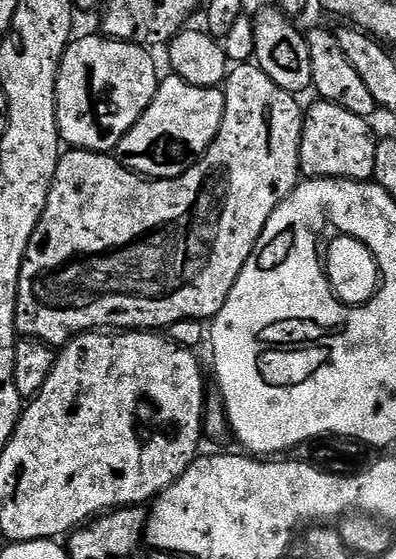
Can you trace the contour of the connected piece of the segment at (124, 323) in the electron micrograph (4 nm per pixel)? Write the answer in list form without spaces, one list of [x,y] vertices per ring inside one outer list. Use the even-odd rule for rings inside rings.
[[[238,63],[225,77],[223,85],[225,94],[225,113],[223,114],[223,122],[219,126],[219,134],[215,138],[215,142],[211,142],[211,146],[203,154],[203,158],[195,166],[191,166],[182,176],[176,176],[173,180],[155,180],[139,176],[130,168],[125,167],[116,155],[106,154],[104,152],[82,152],[80,150],[69,150],[62,155],[57,169],[55,170],[55,178],[53,185],[49,191],[47,198],[47,206],[43,210],[43,214],[39,218],[39,226],[35,230],[35,234],[31,238],[31,242],[27,246],[27,254],[23,258],[23,266],[21,267],[21,277],[19,278],[19,286],[17,287],[17,335],[21,338],[30,340],[42,340],[44,344],[50,346],[64,346],[73,339],[74,336],[80,336],[82,332],[96,332],[98,330],[169,330],[172,324],[181,324],[184,320],[205,320],[212,321],[213,317],[219,314],[219,310],[223,310],[223,306],[227,302],[227,298],[231,294],[231,290],[235,286],[235,282],[239,278],[239,274],[243,270],[243,266],[247,262],[247,258],[251,258],[251,254],[255,250],[255,246],[259,242],[259,238],[263,234],[263,226],[267,226],[267,218],[271,218],[271,214],[278,206],[292,194],[294,188],[299,183],[301,176],[301,131],[305,125],[303,119],[303,108],[297,105],[298,97],[292,92],[283,90],[275,82],[271,82],[268,74],[258,68],[256,63]]]

